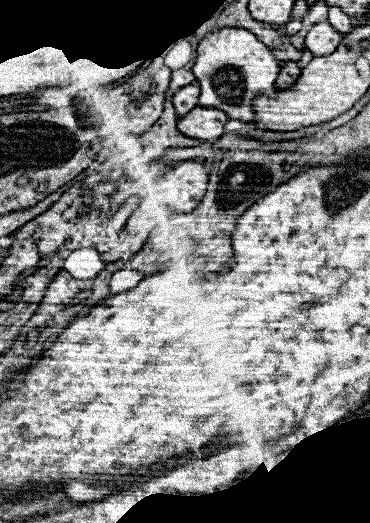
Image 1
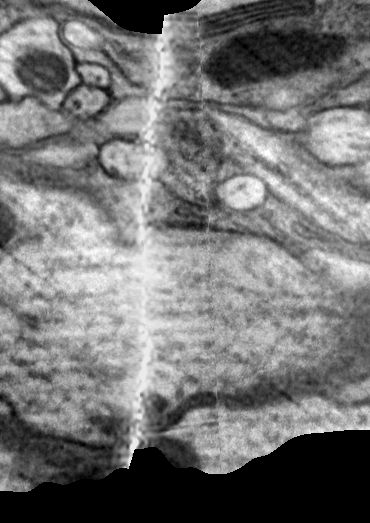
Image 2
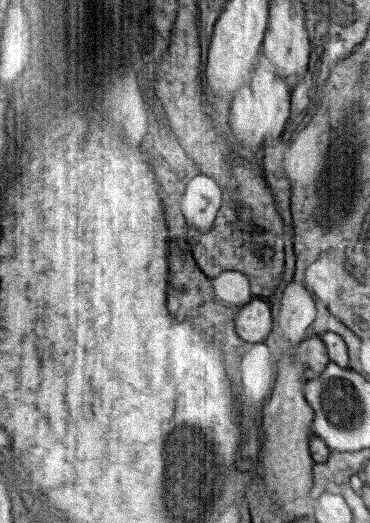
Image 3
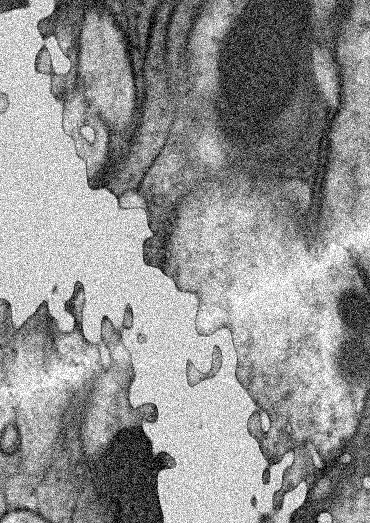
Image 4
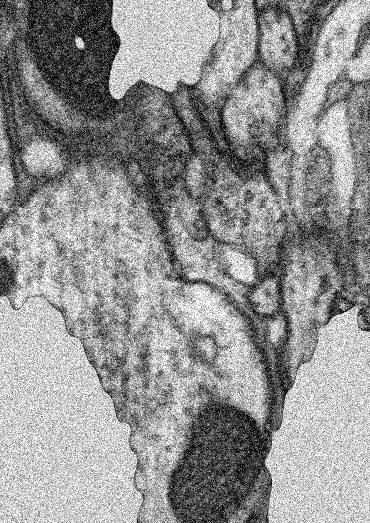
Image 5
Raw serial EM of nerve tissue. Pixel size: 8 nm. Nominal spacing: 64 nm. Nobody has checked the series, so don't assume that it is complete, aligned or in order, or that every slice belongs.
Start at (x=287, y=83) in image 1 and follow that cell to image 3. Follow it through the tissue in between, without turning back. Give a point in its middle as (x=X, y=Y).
(x=319, y=453)

